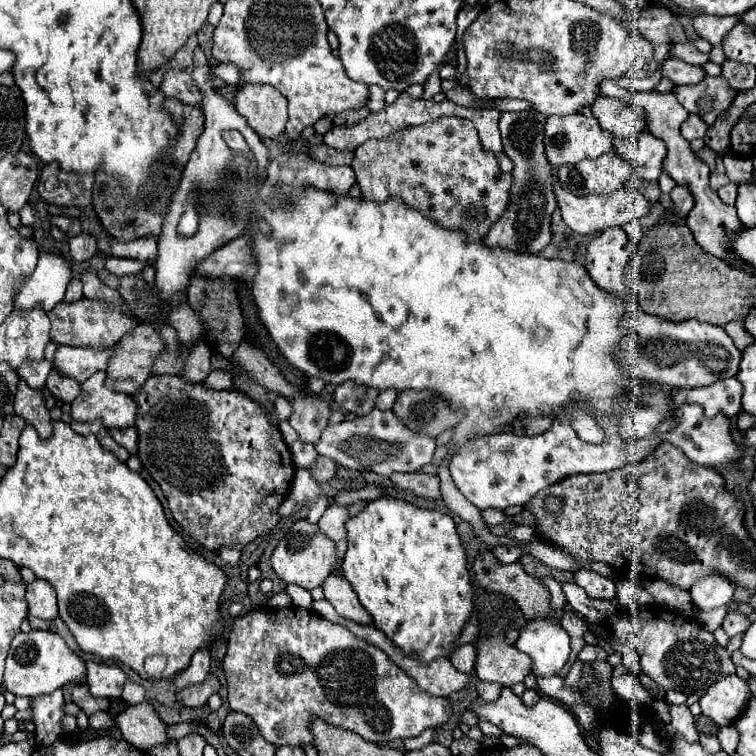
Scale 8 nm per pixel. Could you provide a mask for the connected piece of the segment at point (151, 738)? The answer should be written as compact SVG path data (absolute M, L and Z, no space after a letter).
M149 702L127 706L121 714L115 716L115 724L123 738L139 750L149 750L151 746L165 744L169 740L165 734L167 724L161 722Z

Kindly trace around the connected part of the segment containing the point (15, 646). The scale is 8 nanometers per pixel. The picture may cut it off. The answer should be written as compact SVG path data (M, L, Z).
M31 630L19 632L9 648L9 656L5 660L5 688L15 696L39 696L49 694L55 688L63 688L69 682L79 682L85 676L85 660L79 658L65 640L47 630Z

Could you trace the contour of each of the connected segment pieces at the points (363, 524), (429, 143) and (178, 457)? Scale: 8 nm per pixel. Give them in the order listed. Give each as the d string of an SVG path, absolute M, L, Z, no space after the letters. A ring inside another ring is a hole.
M399 498L371 500L363 512L347 522L349 548L343 558L343 576L351 582L363 608L371 614L373 626L387 634L387 638L403 652L403 656L417 656L423 664L439 656L449 656L465 622L473 612L473 588L467 570L467 556L455 522L449 514L437 510L415 508Z
M443 118L437 122L403 128L387 140L367 140L355 150L351 168L357 176L361 198L381 204L387 202L387 196L401 198L413 210L425 212L425 216L441 228L465 232L471 242L487 236L489 228L501 218L509 204L509 190L513 184L513 176L499 168L497 158L491 152L483 150L471 120L463 118Z
M151 376L151 380L145 382L145 386L141 388L143 392L135 394L135 402L139 404L139 414L137 414L137 430L139 430L139 460L141 464L147 468L147 472L151 474L151 478L161 486L167 502L169 502L169 508L171 508L171 514L173 518L183 526L185 532L189 532L201 546L205 546L207 550L219 550L223 544L241 544L241 546L247 546L249 542L253 542L257 536L269 532L279 516L275 514L277 506L287 498L289 494L289 482L295 474L295 468L293 468L293 460L291 460L291 452L289 452L289 446L283 442L281 438L281 432L277 430L277 426L267 418L267 414L259 408L257 402L253 402L249 396L241 394L241 392L235 392L235 390L211 390L211 388L203 388L203 384L193 384L193 382L187 382L185 378L181 376Z

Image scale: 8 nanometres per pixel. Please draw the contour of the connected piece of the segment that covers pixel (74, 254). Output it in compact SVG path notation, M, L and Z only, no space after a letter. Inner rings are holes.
M81 232L81 234L73 236L69 240L69 246L71 246L71 258L77 260L77 262L85 262L85 260L89 260L91 256L97 254L95 236L91 236L87 232Z

